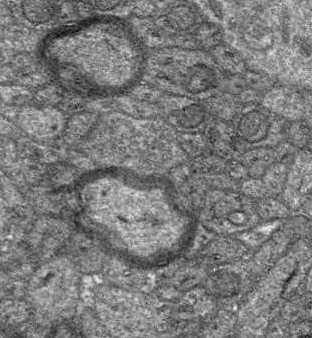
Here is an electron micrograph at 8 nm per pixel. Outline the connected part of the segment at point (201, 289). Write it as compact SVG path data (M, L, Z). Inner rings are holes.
M199 285L183 292L182 296L173 303L171 321L206 320L218 310L218 303L203 285Z

